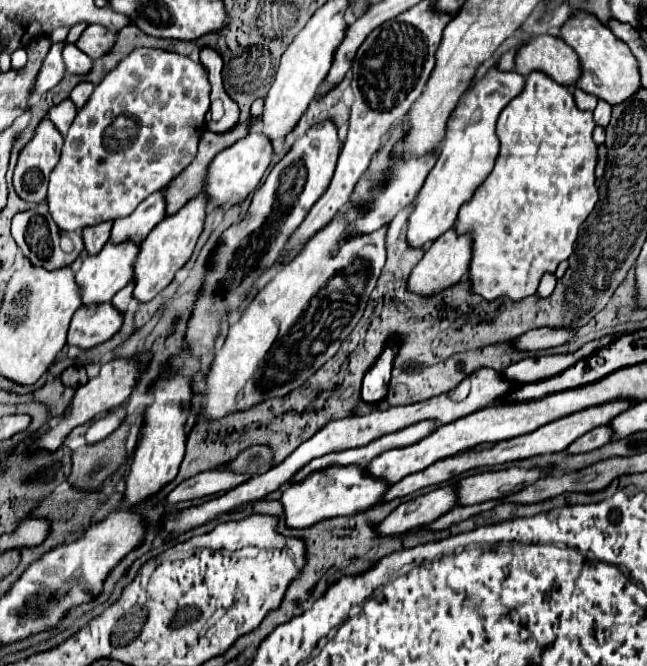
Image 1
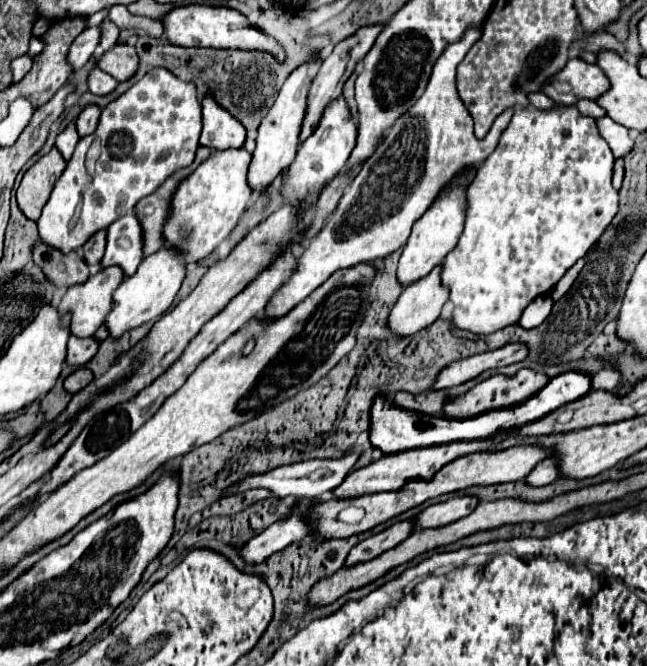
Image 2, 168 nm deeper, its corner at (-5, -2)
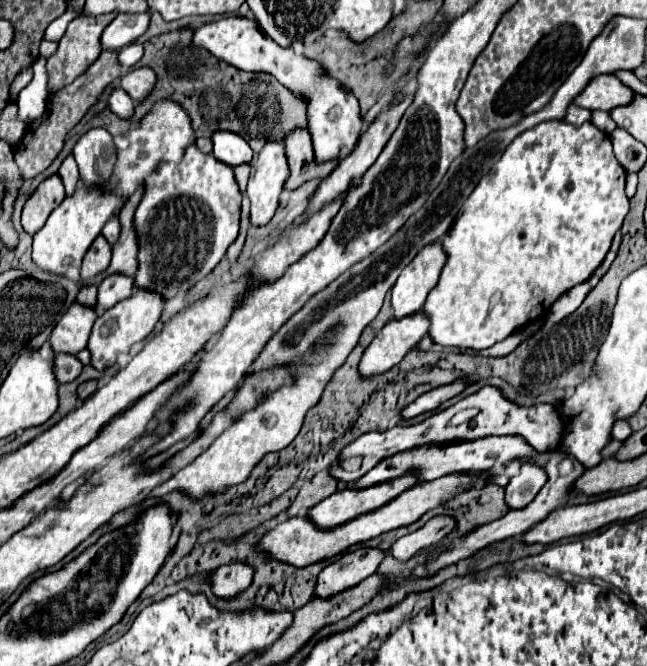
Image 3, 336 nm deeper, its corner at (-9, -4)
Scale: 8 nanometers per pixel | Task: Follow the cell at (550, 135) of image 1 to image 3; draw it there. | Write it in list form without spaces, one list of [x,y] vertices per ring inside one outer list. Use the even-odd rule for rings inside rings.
[[[549,120],[549,122],[541,122],[539,126],[517,136],[507,146],[501,160],[491,168],[491,172],[481,178],[481,182],[477,184],[473,194],[461,206],[455,224],[443,236],[441,244],[447,254],[447,262],[443,266],[437,286],[429,292],[427,302],[423,306],[423,312],[425,312],[425,316],[429,316],[429,322],[431,322],[427,336],[433,340],[433,344],[439,344],[443,348],[453,348],[453,350],[485,350],[485,348],[491,348],[493,344],[505,340],[509,334],[513,334],[533,322],[545,320],[553,302],[563,292],[585,282],[597,270],[597,266],[605,260],[605,256],[611,248],[613,236],[621,228],[623,218],[629,212],[629,198],[625,196],[625,176],[627,174],[625,174],[623,166],[617,162],[617,158],[613,154],[609,136],[589,122],[585,122],[583,126],[573,126],[573,124],[565,124],[563,120]]]

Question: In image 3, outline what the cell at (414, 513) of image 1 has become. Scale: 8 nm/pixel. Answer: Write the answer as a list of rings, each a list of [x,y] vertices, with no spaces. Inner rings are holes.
[[[363,548],[343,554],[337,562],[319,572],[313,596],[327,600],[337,592],[345,592],[345,588],[357,586],[361,580],[369,578],[377,570],[383,556],[385,552],[375,548]]]

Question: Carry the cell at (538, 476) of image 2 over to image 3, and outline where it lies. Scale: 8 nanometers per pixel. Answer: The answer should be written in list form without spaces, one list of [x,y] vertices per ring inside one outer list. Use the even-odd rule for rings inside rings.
[[[523,464],[505,488],[505,504],[509,510],[525,508],[547,482],[547,474],[537,464]]]

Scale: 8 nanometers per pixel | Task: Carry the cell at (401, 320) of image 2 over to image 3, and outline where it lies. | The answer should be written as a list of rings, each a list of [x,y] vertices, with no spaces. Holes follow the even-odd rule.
[[[423,310],[405,316],[403,320],[391,320],[383,328],[383,338],[373,338],[359,362],[359,374],[371,378],[373,374],[383,374],[397,366],[405,354],[427,334],[429,320]]]

